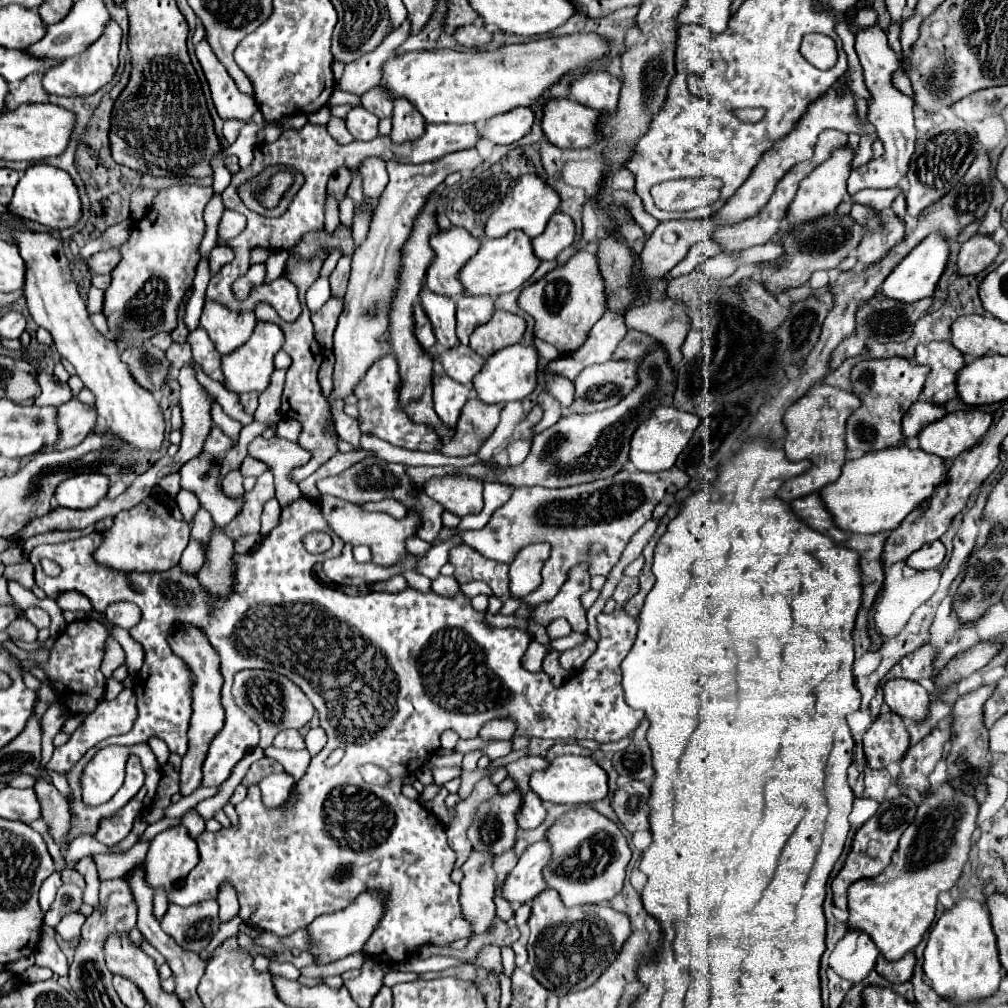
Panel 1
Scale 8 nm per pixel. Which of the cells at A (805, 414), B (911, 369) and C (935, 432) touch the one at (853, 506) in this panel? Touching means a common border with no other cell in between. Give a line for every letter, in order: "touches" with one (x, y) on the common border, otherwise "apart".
A: touches (836, 480)
B: touches (883, 448)
C: touches (933, 454)

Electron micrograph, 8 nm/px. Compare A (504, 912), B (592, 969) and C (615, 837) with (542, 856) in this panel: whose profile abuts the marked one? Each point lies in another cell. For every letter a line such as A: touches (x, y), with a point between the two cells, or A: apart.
A: touches (505, 899)
B: touches (537, 895)
C: touches (547, 863)

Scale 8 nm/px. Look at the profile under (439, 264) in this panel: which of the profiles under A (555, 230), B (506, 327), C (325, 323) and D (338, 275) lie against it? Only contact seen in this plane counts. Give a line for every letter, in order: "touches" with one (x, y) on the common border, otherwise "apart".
A: apart
B: apart
C: apart
D: apart

